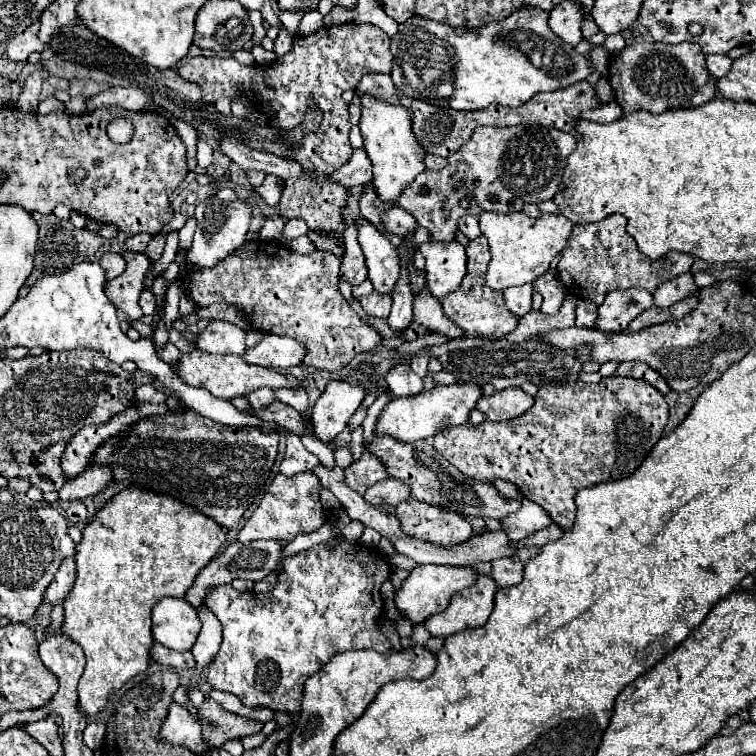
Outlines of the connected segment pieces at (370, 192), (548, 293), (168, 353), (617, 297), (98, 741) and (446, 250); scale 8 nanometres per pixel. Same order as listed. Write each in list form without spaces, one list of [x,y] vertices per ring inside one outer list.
[[[365,183],[363,185],[363,193],[361,193],[361,199],[359,199],[359,209],[361,209],[361,215],[365,215],[365,219],[369,219],[373,225],[377,225],[377,229],[383,231],[383,227],[379,225],[379,215],[381,211],[385,209],[387,205],[377,197],[375,193],[375,187],[371,183]]]
[[[547,271],[545,275],[541,275],[541,279],[533,283],[533,289],[543,295],[543,305],[541,305],[543,313],[557,313],[561,309],[565,299],[565,287],[553,271]]]
[[[167,343],[163,351],[159,351],[159,359],[169,363],[169,365],[177,365],[179,359],[181,359],[181,351],[173,345],[173,343]]]
[[[645,289],[609,291],[605,301],[599,305],[597,327],[601,331],[623,331],[627,325],[653,305],[653,297]]]
[[[91,721],[87,723],[85,731],[83,731],[83,743],[89,747],[89,749],[101,749],[103,747],[103,741],[105,741],[105,723],[101,721]]]
[[[457,241],[453,243],[423,243],[421,253],[427,261],[425,275],[427,275],[427,289],[435,299],[445,297],[447,293],[455,291],[461,279],[467,273],[467,257],[465,247]]]

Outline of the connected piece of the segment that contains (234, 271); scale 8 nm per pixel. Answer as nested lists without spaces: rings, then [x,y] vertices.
[[[247,241],[233,255],[227,255],[225,261],[217,263],[217,267],[205,267],[205,271],[197,271],[195,267],[185,267],[183,283],[187,295],[197,307],[209,307],[213,303],[235,305],[247,319],[249,325],[261,333],[273,333],[279,337],[293,337],[305,345],[307,353],[303,363],[327,371],[341,371],[355,355],[373,349],[381,337],[379,333],[363,323],[349,301],[339,291],[339,267],[341,257],[331,251],[315,251],[311,255],[295,253],[275,241]]]

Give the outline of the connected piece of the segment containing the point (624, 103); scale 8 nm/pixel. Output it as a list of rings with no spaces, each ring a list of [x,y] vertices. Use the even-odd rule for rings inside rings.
[[[633,43],[623,47],[619,53],[613,53],[609,57],[609,75],[611,75],[611,87],[615,91],[615,99],[617,99],[617,89],[619,89],[619,105],[623,107],[625,113],[635,111],[635,109],[647,109],[647,111],[665,111],[665,109],[677,109],[677,107],[697,107],[714,99],[717,93],[717,80],[709,73],[706,65],[706,57],[701,51],[701,47],[697,47],[697,43],[679,43],[679,45],[667,45],[667,43]]]

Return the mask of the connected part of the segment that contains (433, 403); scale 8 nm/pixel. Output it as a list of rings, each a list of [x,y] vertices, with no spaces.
[[[451,383],[451,385],[437,385],[431,391],[421,391],[419,395],[411,395],[405,399],[395,397],[383,409],[375,431],[379,435],[391,435],[399,441],[419,441],[433,437],[445,427],[467,423],[469,413],[475,409],[477,399],[481,399],[481,395],[483,395],[481,387],[475,383]]]

